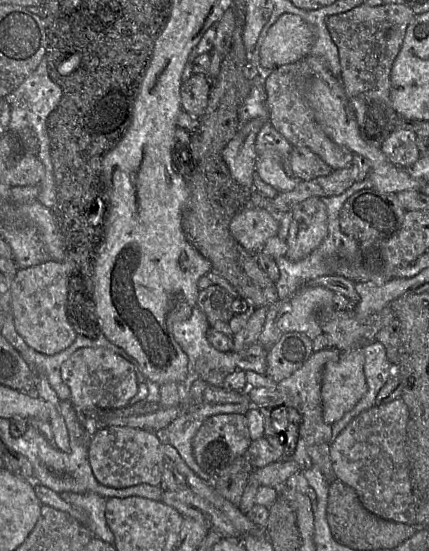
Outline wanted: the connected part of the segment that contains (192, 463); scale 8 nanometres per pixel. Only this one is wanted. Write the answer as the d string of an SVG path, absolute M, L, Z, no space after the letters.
M217 403L205 404L188 413L183 413L177 419L172 421L167 427L156 432L157 437L162 443L169 443L174 446L185 461L187 466L207 482L213 482L212 475L205 472L196 462L193 454L193 438L203 422L217 414L246 414L252 407L248 403Z

